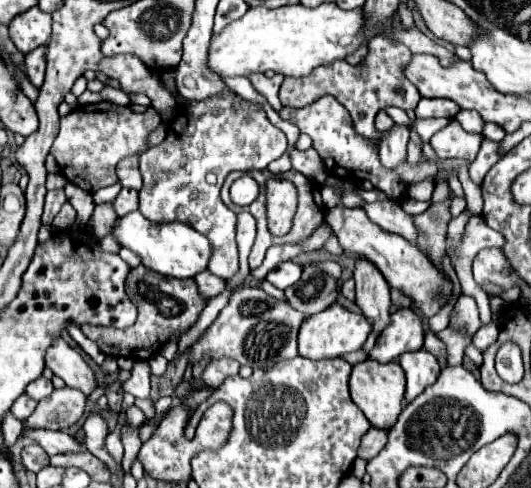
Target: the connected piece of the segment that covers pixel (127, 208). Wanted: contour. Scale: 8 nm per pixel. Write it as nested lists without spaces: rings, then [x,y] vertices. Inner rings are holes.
[[[123,188],[123,190],[119,192],[119,196],[117,196],[117,200],[113,202],[113,206],[115,206],[115,212],[117,212],[119,217],[138,210],[138,192],[131,190],[131,188]]]

